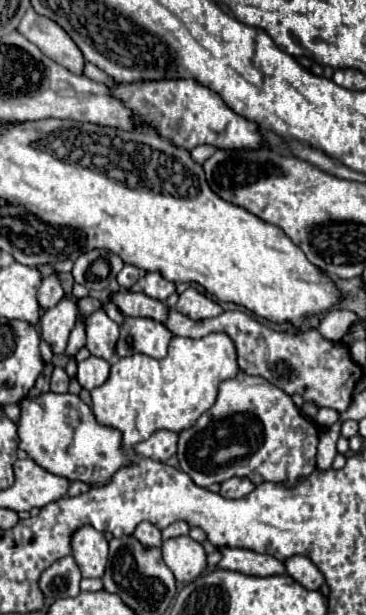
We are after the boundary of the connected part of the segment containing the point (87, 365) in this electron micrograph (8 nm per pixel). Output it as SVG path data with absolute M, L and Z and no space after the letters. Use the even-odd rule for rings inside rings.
M90 355L88 359L78 363L78 381L88 391L100 387L108 379L108 375L110 375L110 363L100 357Z

